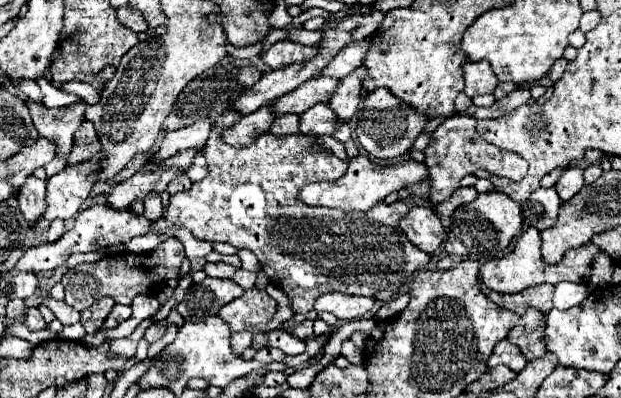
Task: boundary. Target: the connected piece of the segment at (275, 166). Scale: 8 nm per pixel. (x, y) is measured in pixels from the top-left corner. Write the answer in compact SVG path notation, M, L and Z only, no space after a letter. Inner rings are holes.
M243 91L229 101L227 111L217 119L205 143L203 153L209 165L207 177L193 183L189 191L171 195L167 211L157 221L137 215L133 209L93 205L81 211L75 227L61 239L27 249L17 263L19 271L53 271L65 265L67 257L73 253L99 251L115 243L127 243L145 233L165 233L171 227L185 227L197 239L211 243L225 241L237 249L251 249L271 283L287 293L295 315L309 313L315 299L331 291L367 295L381 303L393 301L405 289L413 273L425 269L431 259L417 249L399 227L399 219L409 207L403 201L391 205L381 201L369 211L339 211L301 203L299 191L303 185L343 177L347 161L327 153L327 149L319 145L321 137L305 133L279 137L267 131L245 147L225 143L221 133L243 117L233 109L241 93Z

